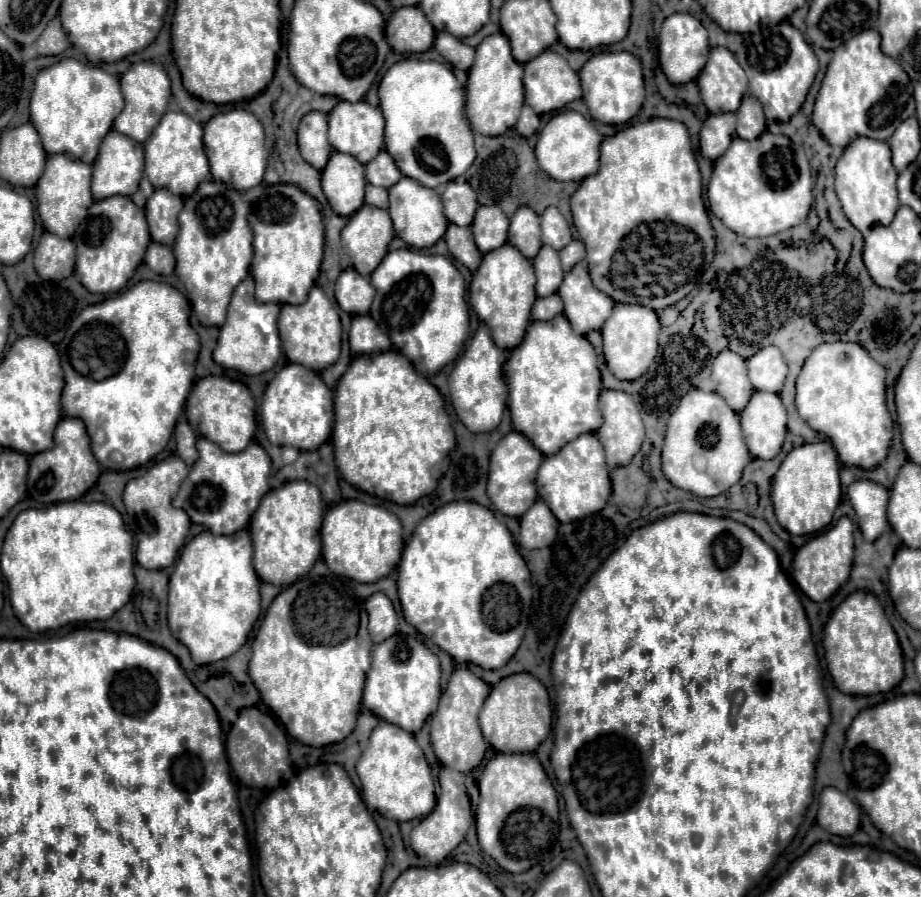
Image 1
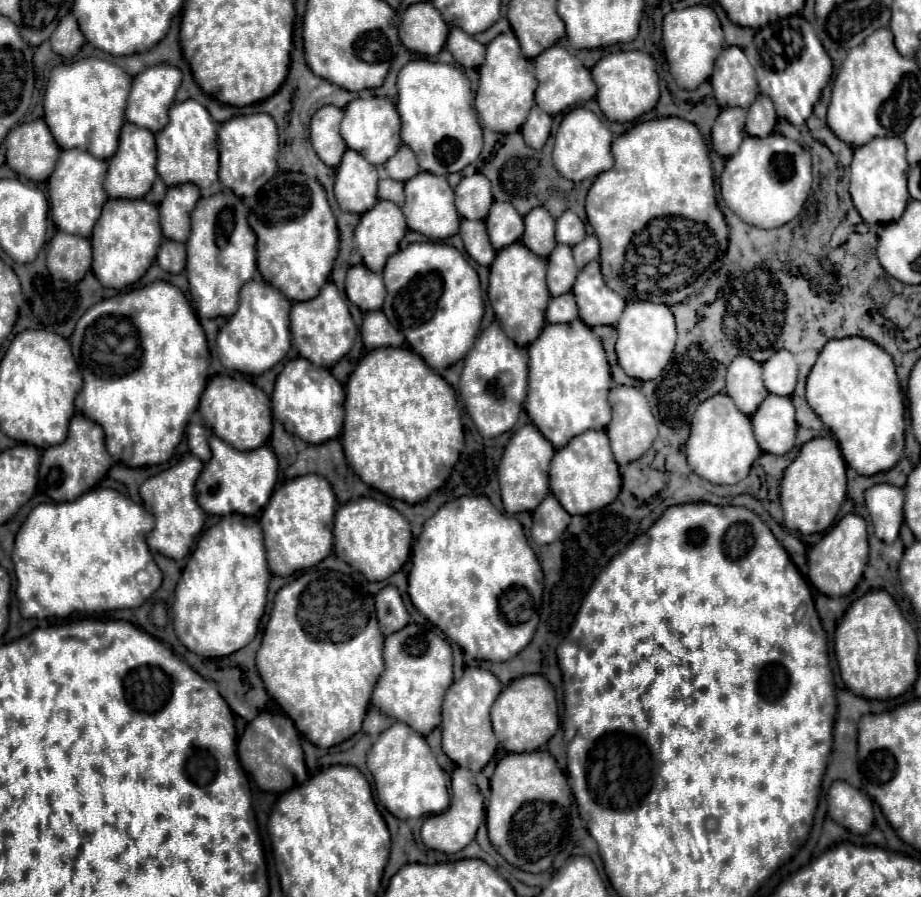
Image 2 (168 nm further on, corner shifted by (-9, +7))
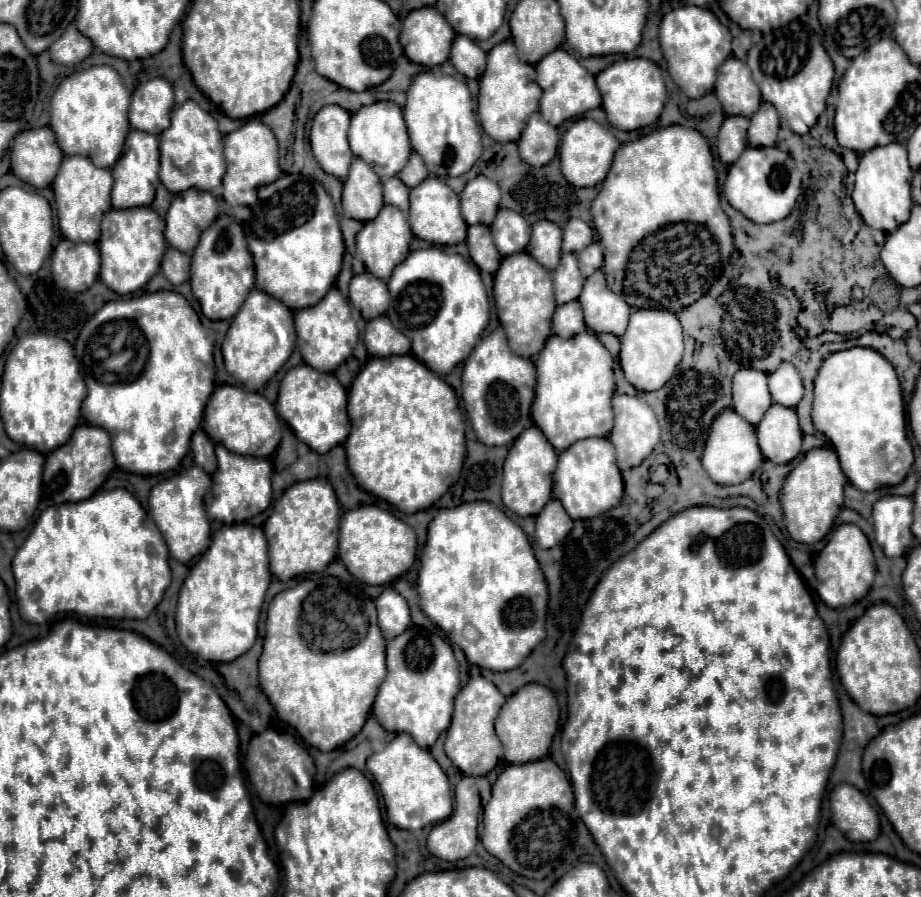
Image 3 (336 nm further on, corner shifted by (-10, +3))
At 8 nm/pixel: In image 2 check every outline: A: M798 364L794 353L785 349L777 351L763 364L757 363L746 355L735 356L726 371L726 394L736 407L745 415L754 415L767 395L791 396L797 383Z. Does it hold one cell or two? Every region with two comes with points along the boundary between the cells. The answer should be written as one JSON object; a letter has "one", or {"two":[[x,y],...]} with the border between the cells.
{"A":{"two":[[762,364],[763,383],[770,393]]}}

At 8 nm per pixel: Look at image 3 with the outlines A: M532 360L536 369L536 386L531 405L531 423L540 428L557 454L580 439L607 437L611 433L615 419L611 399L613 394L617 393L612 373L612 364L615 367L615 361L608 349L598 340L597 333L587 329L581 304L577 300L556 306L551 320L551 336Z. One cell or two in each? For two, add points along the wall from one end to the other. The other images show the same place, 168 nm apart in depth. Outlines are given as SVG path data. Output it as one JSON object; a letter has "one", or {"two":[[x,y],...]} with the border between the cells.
{"A":{"two":[[586,329],[567,338],[561,337],[558,334],[551,334]]}}

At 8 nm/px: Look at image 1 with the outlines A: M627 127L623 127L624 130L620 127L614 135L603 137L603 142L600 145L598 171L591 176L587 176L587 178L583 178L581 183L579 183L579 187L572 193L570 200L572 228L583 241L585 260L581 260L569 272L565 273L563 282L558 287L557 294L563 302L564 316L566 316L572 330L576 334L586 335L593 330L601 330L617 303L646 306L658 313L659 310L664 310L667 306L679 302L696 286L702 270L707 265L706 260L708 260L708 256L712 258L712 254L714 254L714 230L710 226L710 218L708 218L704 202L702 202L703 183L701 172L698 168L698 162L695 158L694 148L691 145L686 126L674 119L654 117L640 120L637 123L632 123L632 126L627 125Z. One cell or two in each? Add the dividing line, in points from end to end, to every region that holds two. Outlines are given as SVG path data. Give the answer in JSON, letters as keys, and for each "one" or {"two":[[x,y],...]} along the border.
{"A":{"two":[[585,260],[591,281],[616,303]]}}

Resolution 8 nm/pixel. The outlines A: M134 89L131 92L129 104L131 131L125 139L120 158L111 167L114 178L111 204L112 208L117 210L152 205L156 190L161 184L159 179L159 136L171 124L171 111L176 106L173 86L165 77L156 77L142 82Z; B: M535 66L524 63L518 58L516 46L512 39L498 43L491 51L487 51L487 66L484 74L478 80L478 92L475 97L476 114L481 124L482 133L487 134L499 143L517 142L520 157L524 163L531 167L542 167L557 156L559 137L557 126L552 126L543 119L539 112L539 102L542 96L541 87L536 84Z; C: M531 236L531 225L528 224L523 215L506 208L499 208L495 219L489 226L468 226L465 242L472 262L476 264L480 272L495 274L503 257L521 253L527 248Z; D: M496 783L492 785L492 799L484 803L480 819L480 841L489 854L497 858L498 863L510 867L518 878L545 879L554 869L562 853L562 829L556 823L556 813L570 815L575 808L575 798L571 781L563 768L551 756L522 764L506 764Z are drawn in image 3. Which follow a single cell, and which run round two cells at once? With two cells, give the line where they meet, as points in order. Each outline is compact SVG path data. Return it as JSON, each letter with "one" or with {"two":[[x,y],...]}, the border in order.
{"A":{"two":[[131,128],[145,130],[158,136]]},"B":{"two":[[538,110],[535,110],[527,118],[517,141]]},"C":{"two":[[489,226],[495,248],[503,256]]},"D":"one"}

